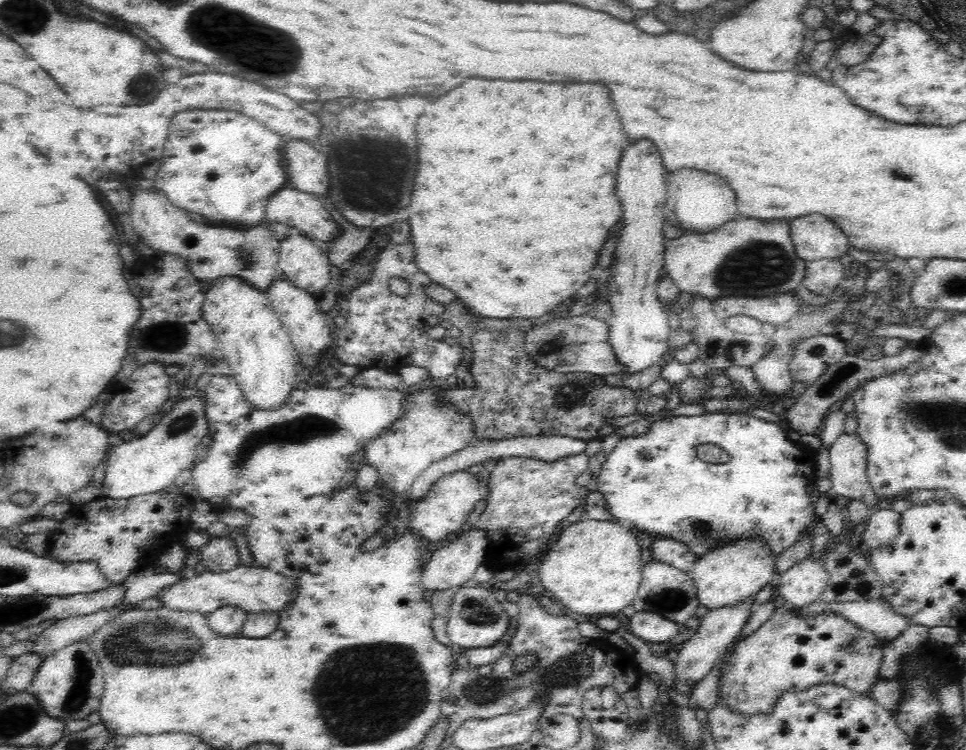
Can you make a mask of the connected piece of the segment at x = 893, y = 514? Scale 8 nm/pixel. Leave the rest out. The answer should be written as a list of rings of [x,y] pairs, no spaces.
[[[885,503],[879,505],[878,510],[865,521],[860,547],[867,552],[891,543],[900,532],[900,517],[900,511]]]

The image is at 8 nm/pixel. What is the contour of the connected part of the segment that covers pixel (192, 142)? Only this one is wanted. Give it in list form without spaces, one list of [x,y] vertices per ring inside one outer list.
[[[194,108],[172,116],[165,141],[162,166],[154,176],[154,187],[160,189],[170,202],[184,210],[196,212],[210,223],[262,224],[265,220],[267,200],[287,186],[284,164],[284,144],[287,138],[266,128],[261,122],[248,118],[240,112],[222,109]]]

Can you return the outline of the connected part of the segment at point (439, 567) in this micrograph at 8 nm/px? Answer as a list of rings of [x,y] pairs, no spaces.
[[[467,527],[457,536],[449,539],[446,544],[440,544],[438,552],[430,556],[430,560],[422,566],[421,582],[428,592],[450,589],[452,586],[462,586],[475,578],[477,569],[483,565],[488,549],[488,531]]]

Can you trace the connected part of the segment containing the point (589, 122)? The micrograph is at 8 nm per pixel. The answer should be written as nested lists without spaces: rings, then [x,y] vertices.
[[[470,78],[466,80],[462,86],[446,92],[444,96],[436,98],[434,102],[430,102],[424,110],[424,114],[420,116],[418,124],[416,124],[416,134],[418,134],[418,156],[420,156],[420,162],[418,162],[418,170],[416,170],[416,184],[414,184],[414,192],[412,192],[412,202],[407,206],[404,216],[406,216],[411,226],[411,243],[415,248],[415,261],[418,268],[424,272],[424,274],[430,277],[431,282],[438,283],[456,294],[462,301],[462,308],[470,314],[476,316],[490,316],[490,318],[526,318],[531,319],[532,316],[542,316],[549,314],[552,308],[556,308],[556,304],[562,304],[562,300],[566,300],[568,296],[576,294],[588,278],[593,278],[593,275],[597,272],[594,270],[594,264],[596,264],[596,258],[598,258],[598,250],[604,248],[606,244],[606,236],[610,229],[618,224],[621,224],[622,207],[621,202],[616,200],[612,188],[614,188],[614,176],[616,176],[616,170],[618,170],[618,162],[620,162],[620,156],[622,156],[622,150],[624,150],[624,132],[622,132],[622,126],[618,120],[618,114],[612,106],[612,100],[610,100],[610,90],[604,86],[604,84],[598,84],[598,82],[538,82],[538,80],[484,80],[484,78]]]

